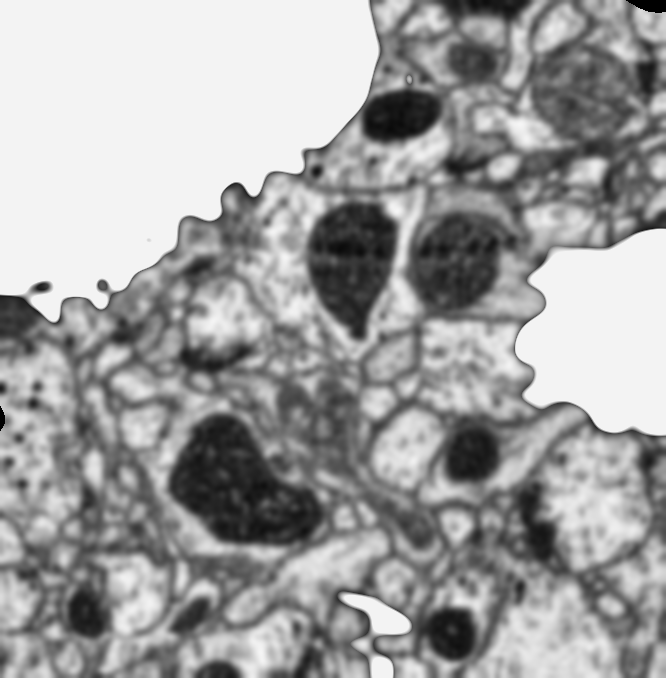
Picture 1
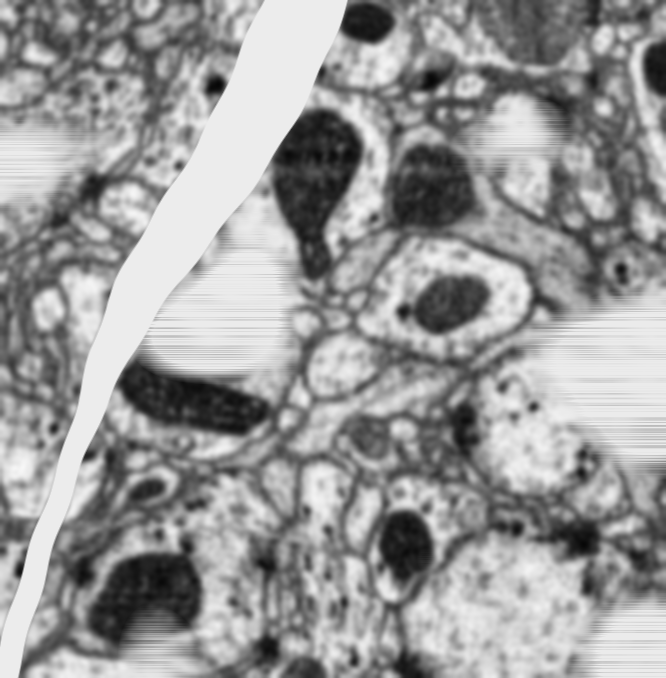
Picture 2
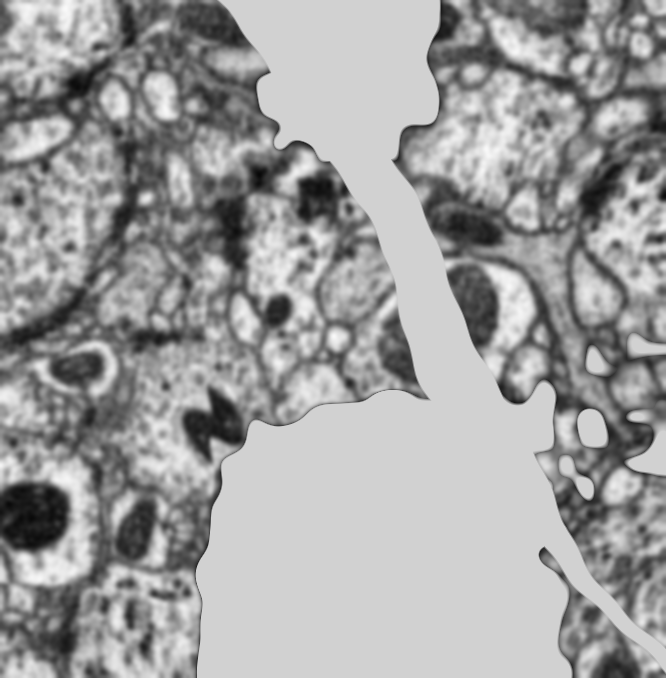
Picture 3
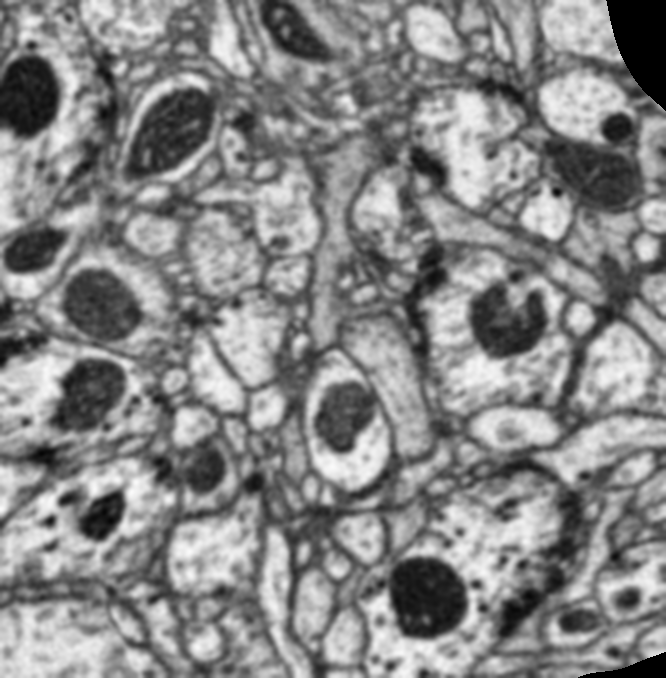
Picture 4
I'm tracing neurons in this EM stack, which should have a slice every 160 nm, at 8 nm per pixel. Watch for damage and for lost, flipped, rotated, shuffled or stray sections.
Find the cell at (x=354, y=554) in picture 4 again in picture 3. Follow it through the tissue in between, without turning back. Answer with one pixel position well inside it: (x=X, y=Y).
(x=594, y=295)

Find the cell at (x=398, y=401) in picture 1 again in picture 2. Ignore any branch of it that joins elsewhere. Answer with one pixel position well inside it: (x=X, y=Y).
(x=309, y=325)

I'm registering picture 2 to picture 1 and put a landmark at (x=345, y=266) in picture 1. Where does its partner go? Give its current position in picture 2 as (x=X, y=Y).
(x=312, y=178)

